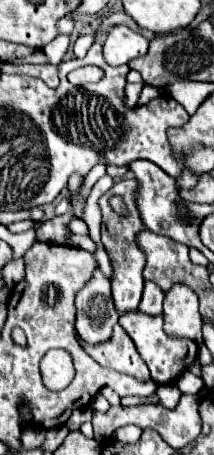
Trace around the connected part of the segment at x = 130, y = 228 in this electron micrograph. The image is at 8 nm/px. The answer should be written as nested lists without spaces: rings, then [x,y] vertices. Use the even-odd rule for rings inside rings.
[[[119,179],[115,181],[115,185],[99,199],[99,207],[101,207],[101,241],[105,245],[105,251],[109,255],[111,267],[113,267],[113,277],[111,277],[111,285],[113,285],[113,301],[119,313],[127,313],[127,311],[135,311],[139,305],[139,297],[143,291],[143,267],[145,267],[145,253],[139,249],[137,245],[137,235],[141,231],[145,231],[145,225],[139,217],[137,211],[137,201],[135,201],[135,189],[137,183],[135,179]],[[113,195],[121,195],[125,199],[125,205],[129,209],[129,217],[119,217],[111,207],[109,207],[109,199]]]

